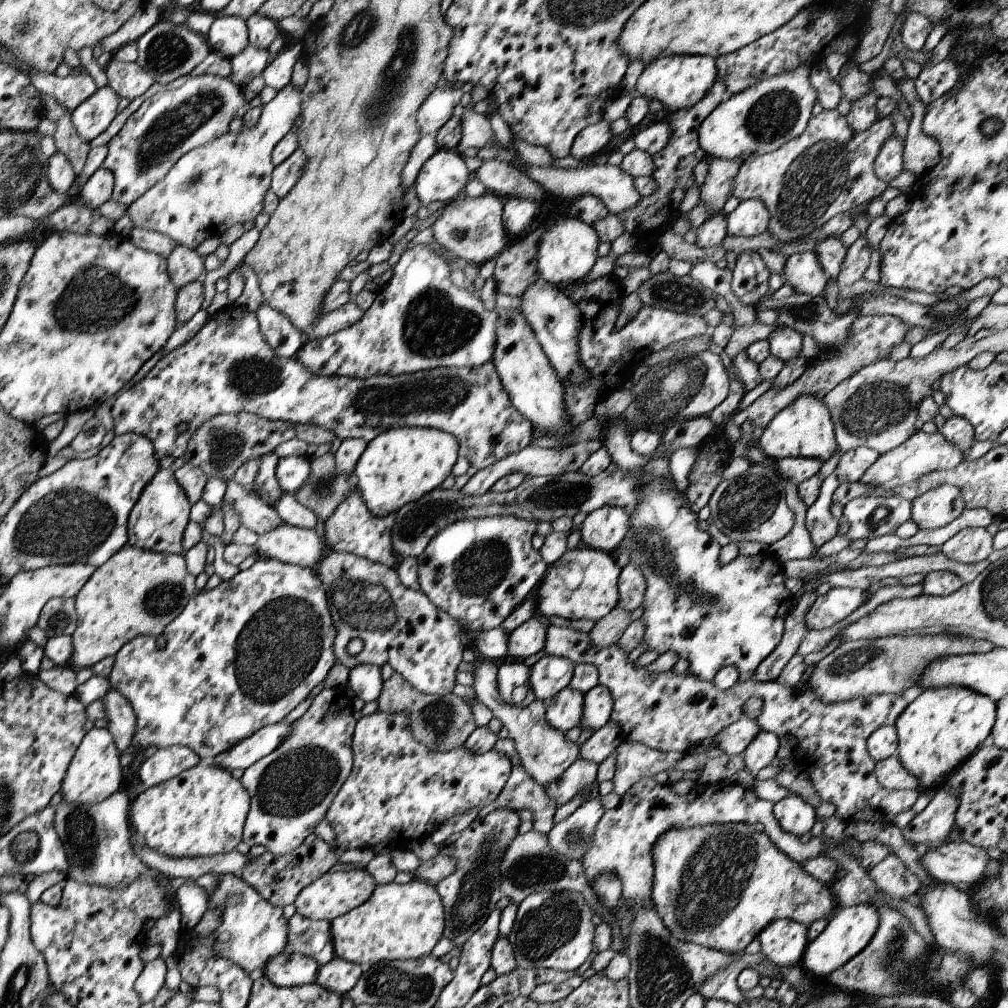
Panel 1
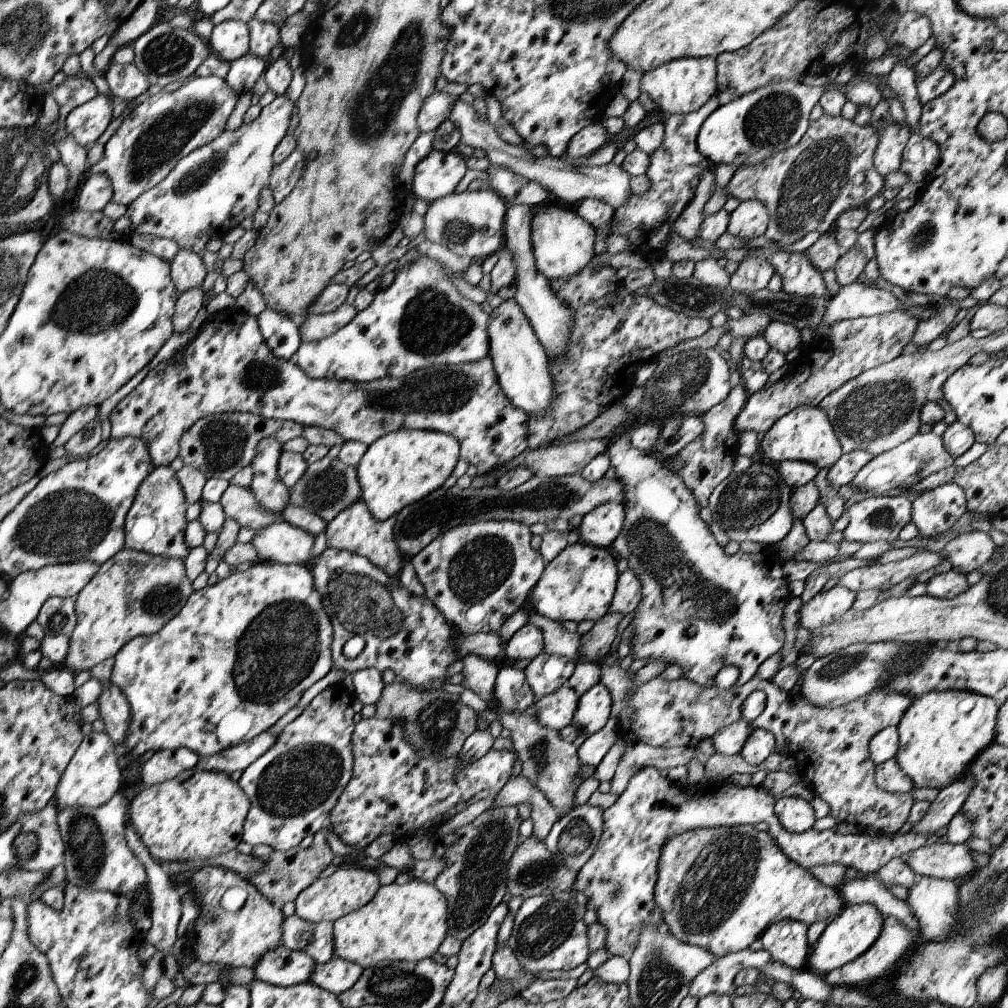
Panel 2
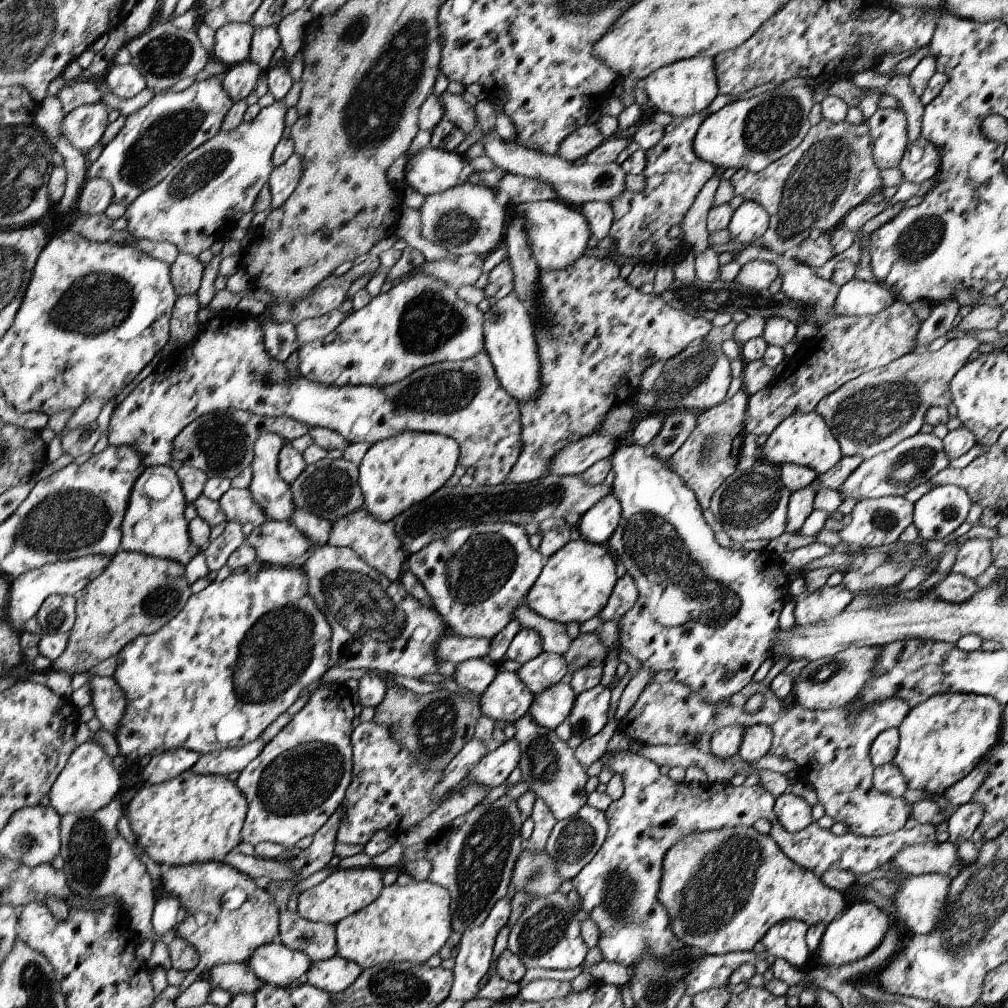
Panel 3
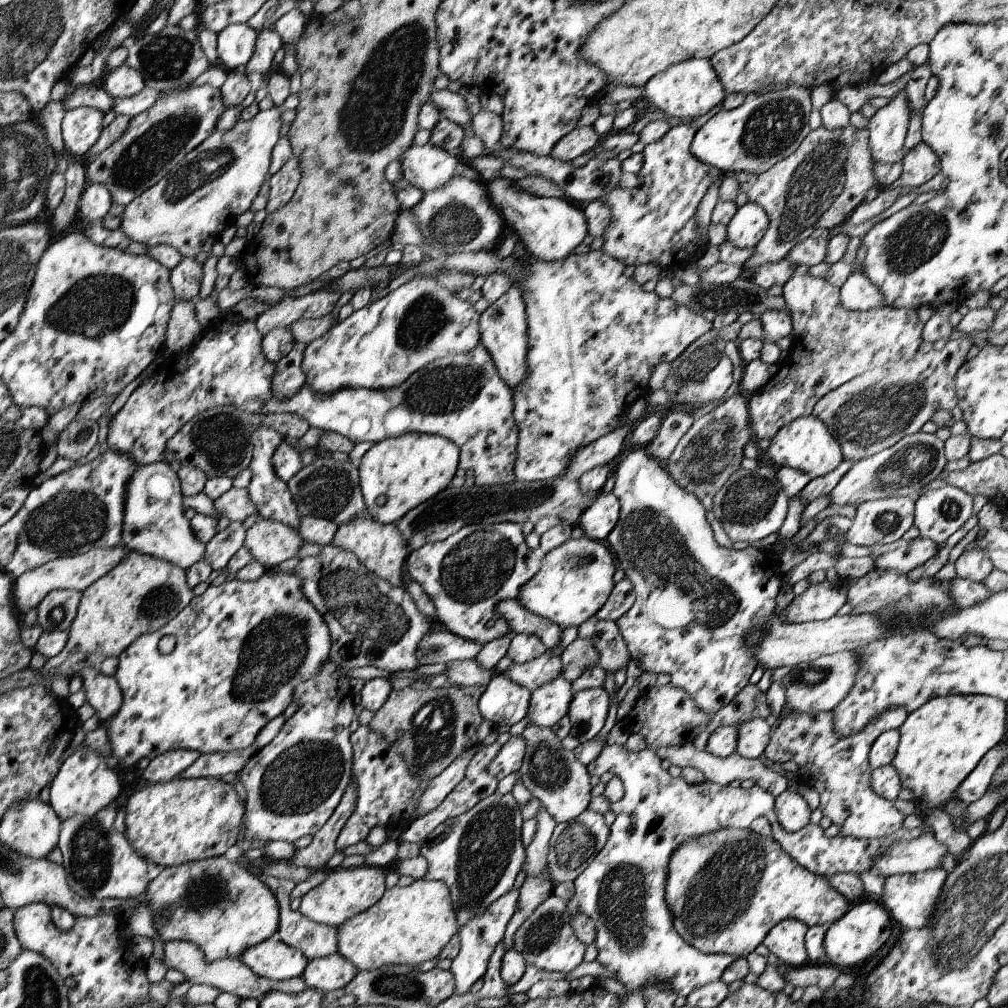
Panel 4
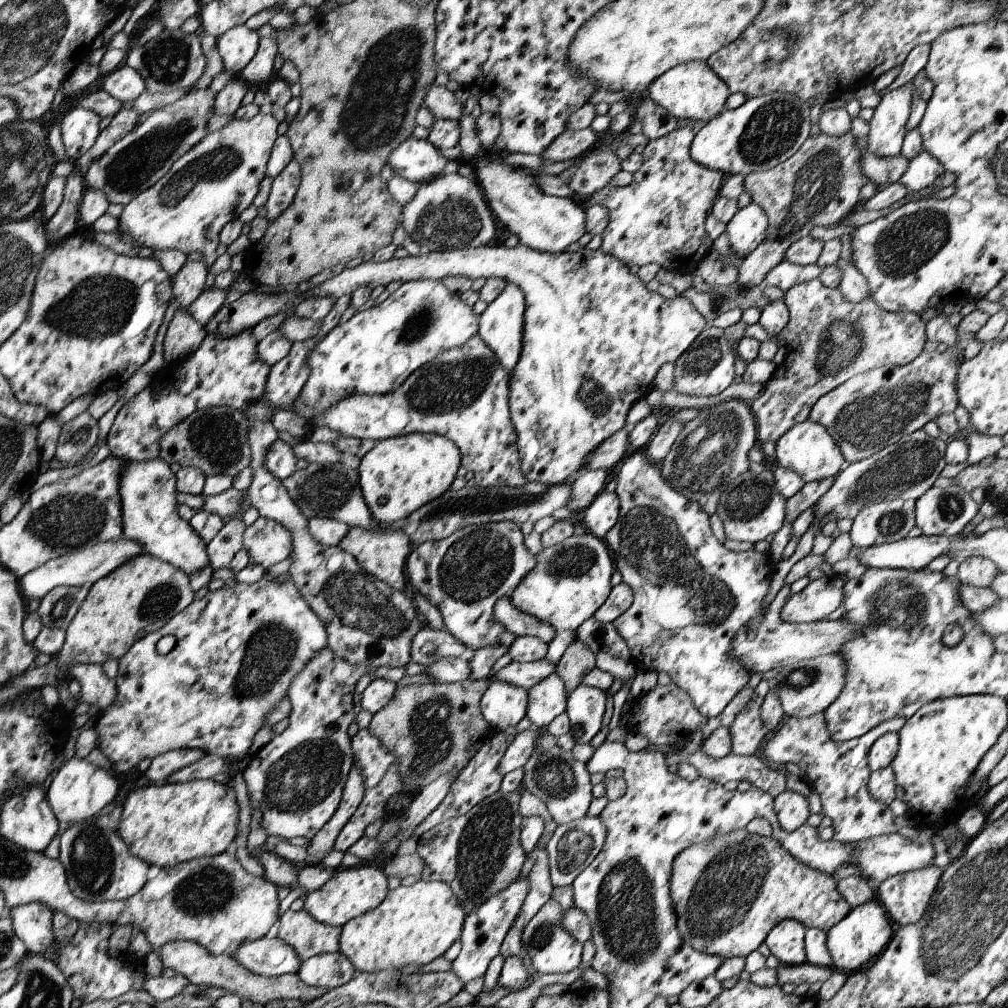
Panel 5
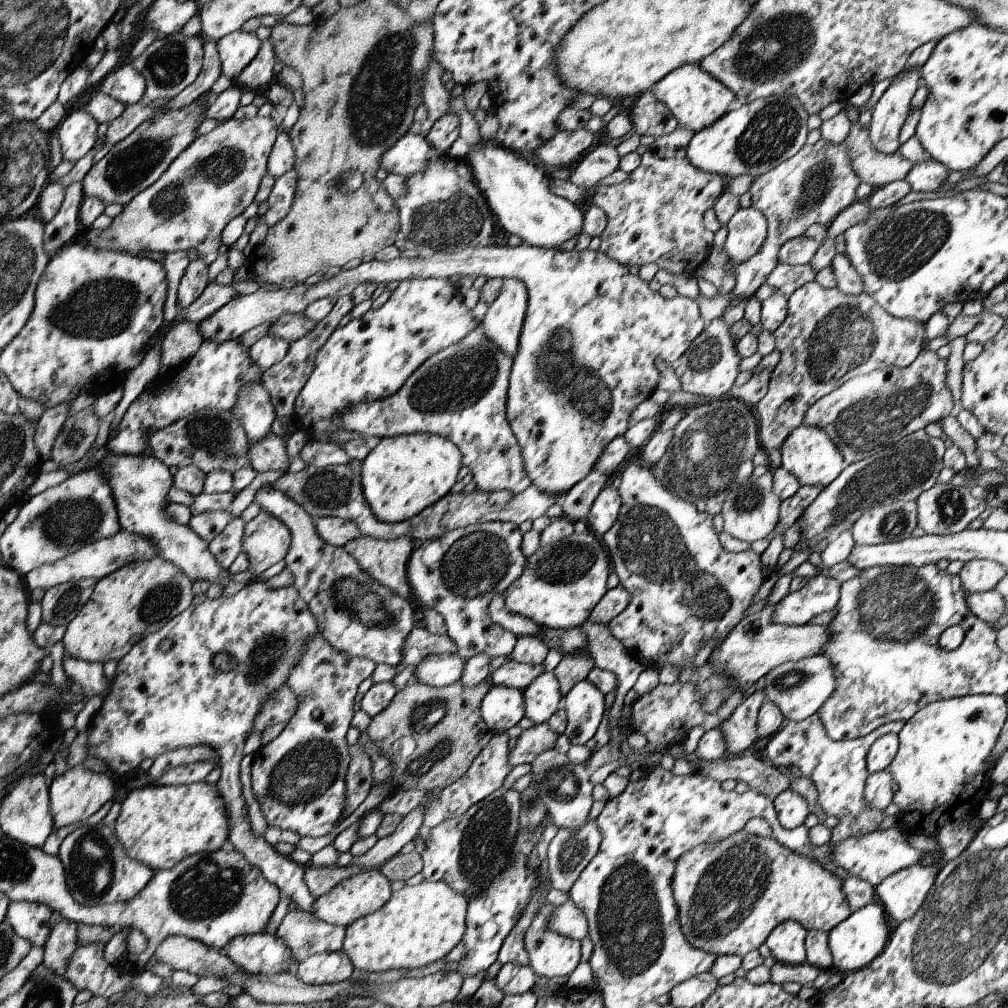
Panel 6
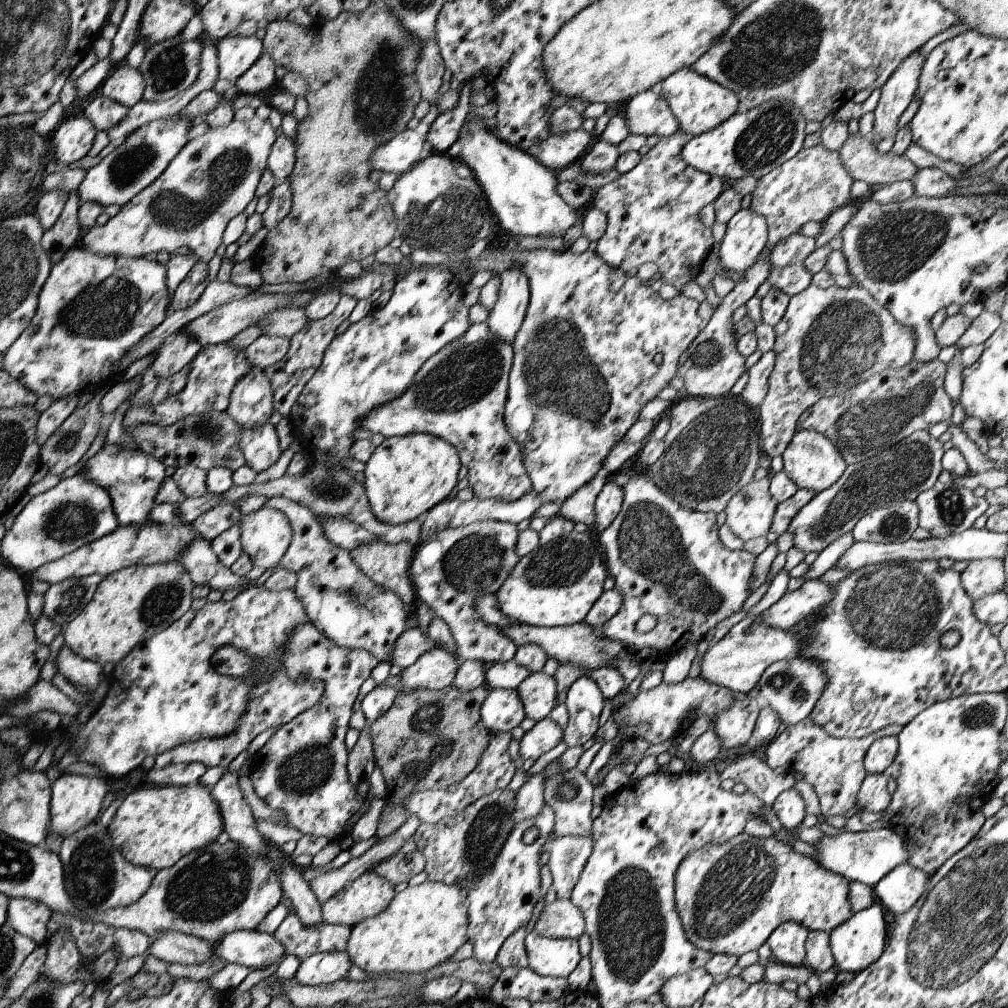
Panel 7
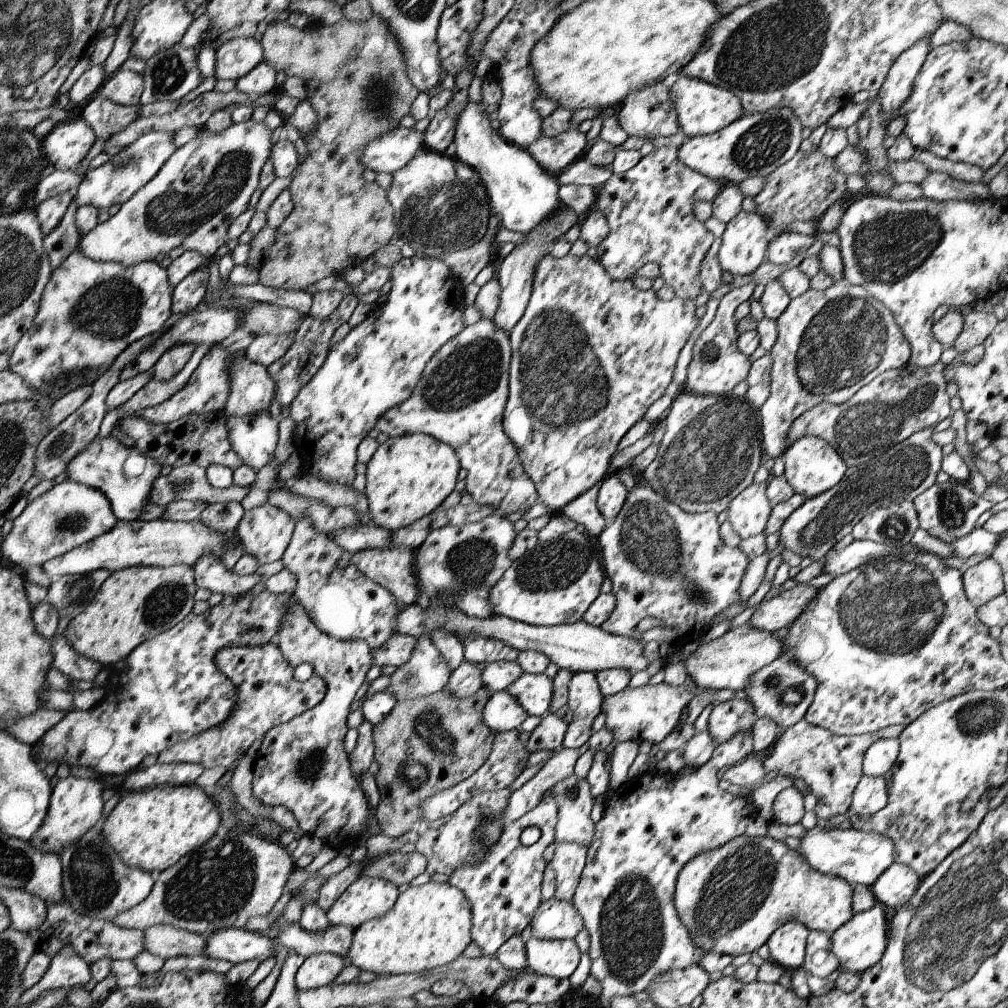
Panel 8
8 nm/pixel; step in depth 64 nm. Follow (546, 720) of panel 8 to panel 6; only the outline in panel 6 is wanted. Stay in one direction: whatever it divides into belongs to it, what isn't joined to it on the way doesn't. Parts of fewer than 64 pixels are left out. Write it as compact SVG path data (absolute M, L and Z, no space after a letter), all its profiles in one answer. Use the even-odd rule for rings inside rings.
M548 721L523 730L518 737L515 748L509 754L510 764L514 768L518 765L532 763L543 752L554 749L556 739L559 736L550 728Z

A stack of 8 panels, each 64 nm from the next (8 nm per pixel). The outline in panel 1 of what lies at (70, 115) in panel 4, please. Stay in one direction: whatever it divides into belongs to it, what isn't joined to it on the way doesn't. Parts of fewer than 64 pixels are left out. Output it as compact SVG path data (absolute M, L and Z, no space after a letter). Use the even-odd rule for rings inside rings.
M106 86L87 98L71 112L71 121L74 128L84 142L90 143L96 136L100 136L110 122L116 118L116 108L120 96Z

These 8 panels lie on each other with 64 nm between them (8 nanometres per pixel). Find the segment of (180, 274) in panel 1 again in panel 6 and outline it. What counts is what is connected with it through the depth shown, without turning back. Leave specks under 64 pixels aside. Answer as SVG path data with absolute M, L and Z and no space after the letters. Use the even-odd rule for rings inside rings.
M200 258L190 261L177 288L177 304L180 310L192 305L208 285L208 264Z

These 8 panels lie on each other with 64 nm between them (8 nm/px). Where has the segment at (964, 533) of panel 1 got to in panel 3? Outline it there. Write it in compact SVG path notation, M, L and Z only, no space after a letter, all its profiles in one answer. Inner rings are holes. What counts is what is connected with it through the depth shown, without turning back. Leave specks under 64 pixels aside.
M973 538L962 543L951 570L966 578L976 579L991 564L991 540Z

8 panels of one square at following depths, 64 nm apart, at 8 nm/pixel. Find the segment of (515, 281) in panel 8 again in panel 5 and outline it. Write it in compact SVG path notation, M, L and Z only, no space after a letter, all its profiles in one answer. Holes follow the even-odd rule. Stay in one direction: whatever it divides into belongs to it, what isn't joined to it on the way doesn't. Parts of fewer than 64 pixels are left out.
M506 283L504 290L490 304L487 304L484 312L479 316L479 337L490 346L498 357L499 363L509 372L509 378L513 375L514 367L522 352L522 337L525 319L525 294L514 283Z

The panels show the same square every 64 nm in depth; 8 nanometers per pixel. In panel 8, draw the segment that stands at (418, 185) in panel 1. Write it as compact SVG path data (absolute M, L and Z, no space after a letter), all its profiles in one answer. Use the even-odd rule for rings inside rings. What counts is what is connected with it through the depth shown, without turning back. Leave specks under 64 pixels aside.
M396 127L370 141L362 150L360 164L376 173L393 173L424 149L423 138L416 131Z

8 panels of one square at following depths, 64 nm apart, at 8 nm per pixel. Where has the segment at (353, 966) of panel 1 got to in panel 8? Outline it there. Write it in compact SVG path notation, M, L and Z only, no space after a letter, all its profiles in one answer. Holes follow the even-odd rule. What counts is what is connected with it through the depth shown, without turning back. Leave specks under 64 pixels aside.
M316 953L307 956L295 974L295 985L298 991L317 989L328 986L348 961L332 953Z

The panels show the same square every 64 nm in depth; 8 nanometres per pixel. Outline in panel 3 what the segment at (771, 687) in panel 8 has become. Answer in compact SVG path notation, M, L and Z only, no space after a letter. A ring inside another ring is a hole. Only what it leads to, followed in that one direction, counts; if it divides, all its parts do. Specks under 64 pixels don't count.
M851 646L831 657L810 661L798 673L790 673L793 680L793 687L789 701L796 702L804 708L816 711L822 709L838 709L850 704L858 693L861 693L865 682L869 680L873 673L878 654L882 647Z

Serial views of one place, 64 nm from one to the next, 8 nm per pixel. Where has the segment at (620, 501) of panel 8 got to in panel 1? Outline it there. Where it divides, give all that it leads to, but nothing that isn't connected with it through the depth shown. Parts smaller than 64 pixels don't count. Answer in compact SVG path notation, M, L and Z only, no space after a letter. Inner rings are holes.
M604 505L593 510L582 523L581 545L616 553L617 544L627 533L629 518L621 506Z

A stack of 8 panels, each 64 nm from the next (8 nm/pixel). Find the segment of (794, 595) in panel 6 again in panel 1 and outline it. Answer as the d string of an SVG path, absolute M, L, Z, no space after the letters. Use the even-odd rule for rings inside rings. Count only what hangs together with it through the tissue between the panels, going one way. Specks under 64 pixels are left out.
M830 587L825 595L816 597L807 616L808 630L822 630L842 622L861 606L866 591L846 587Z

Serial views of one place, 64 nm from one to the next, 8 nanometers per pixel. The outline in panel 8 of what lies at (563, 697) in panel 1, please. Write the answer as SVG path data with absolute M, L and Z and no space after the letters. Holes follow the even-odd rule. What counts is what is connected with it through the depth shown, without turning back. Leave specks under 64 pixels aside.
M522 673L506 691L529 715L544 717L549 712L553 697L553 680L544 673Z

